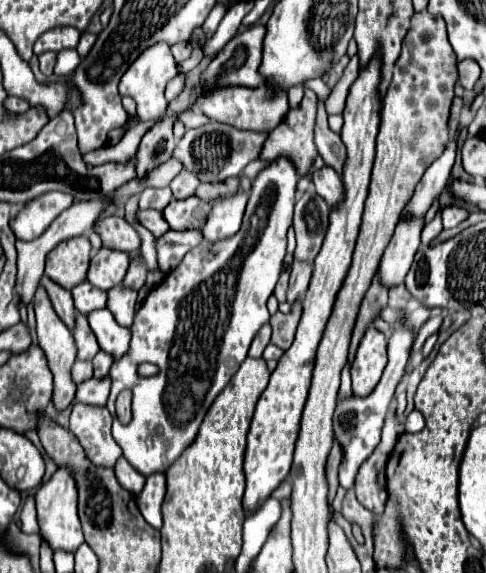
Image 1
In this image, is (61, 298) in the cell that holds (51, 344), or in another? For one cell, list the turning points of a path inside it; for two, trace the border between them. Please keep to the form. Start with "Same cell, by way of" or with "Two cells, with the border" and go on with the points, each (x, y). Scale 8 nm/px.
Two cells, with the border (41, 284), (47, 290), (59, 319), (72, 332)

